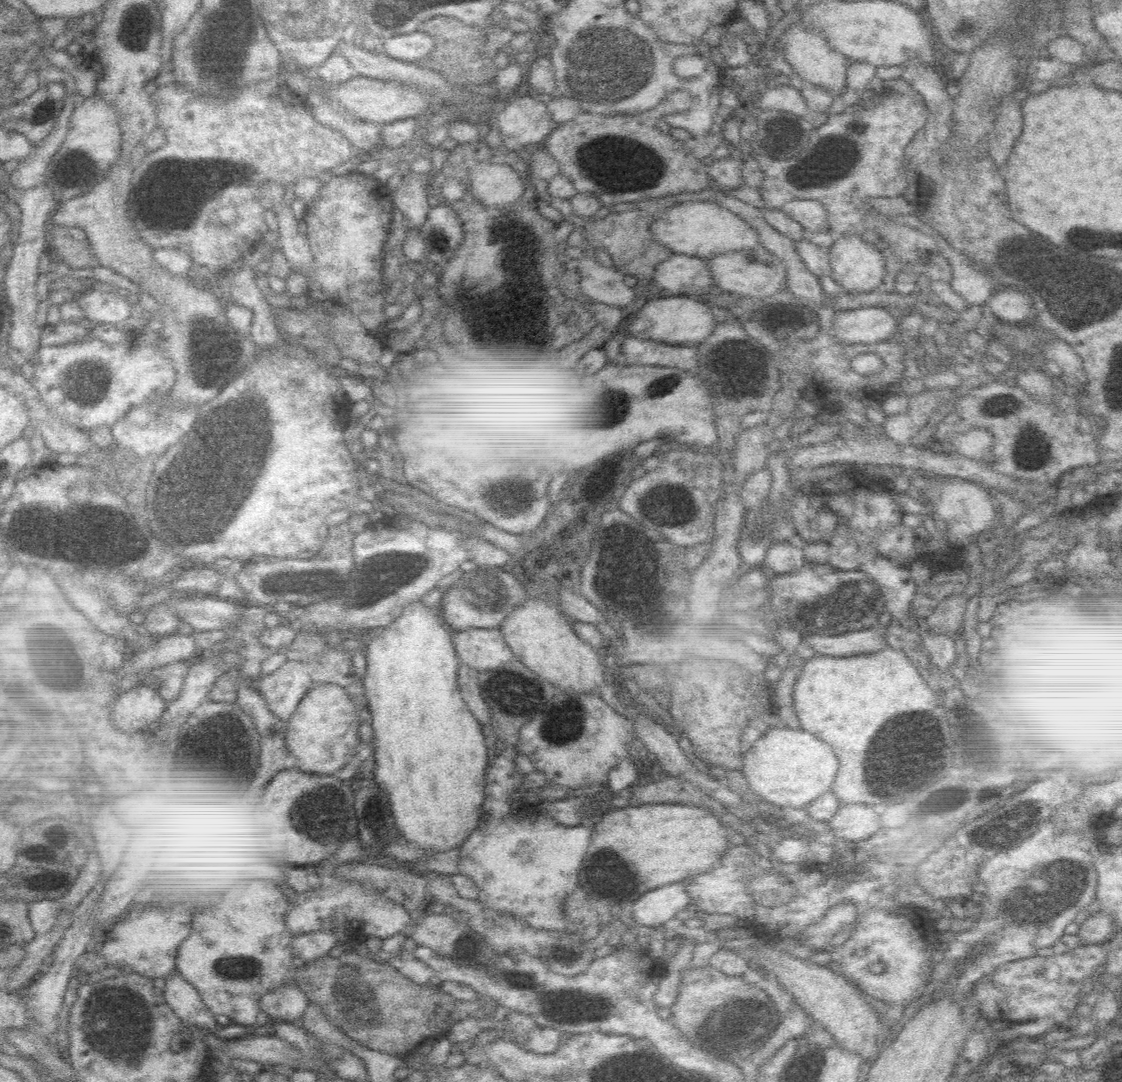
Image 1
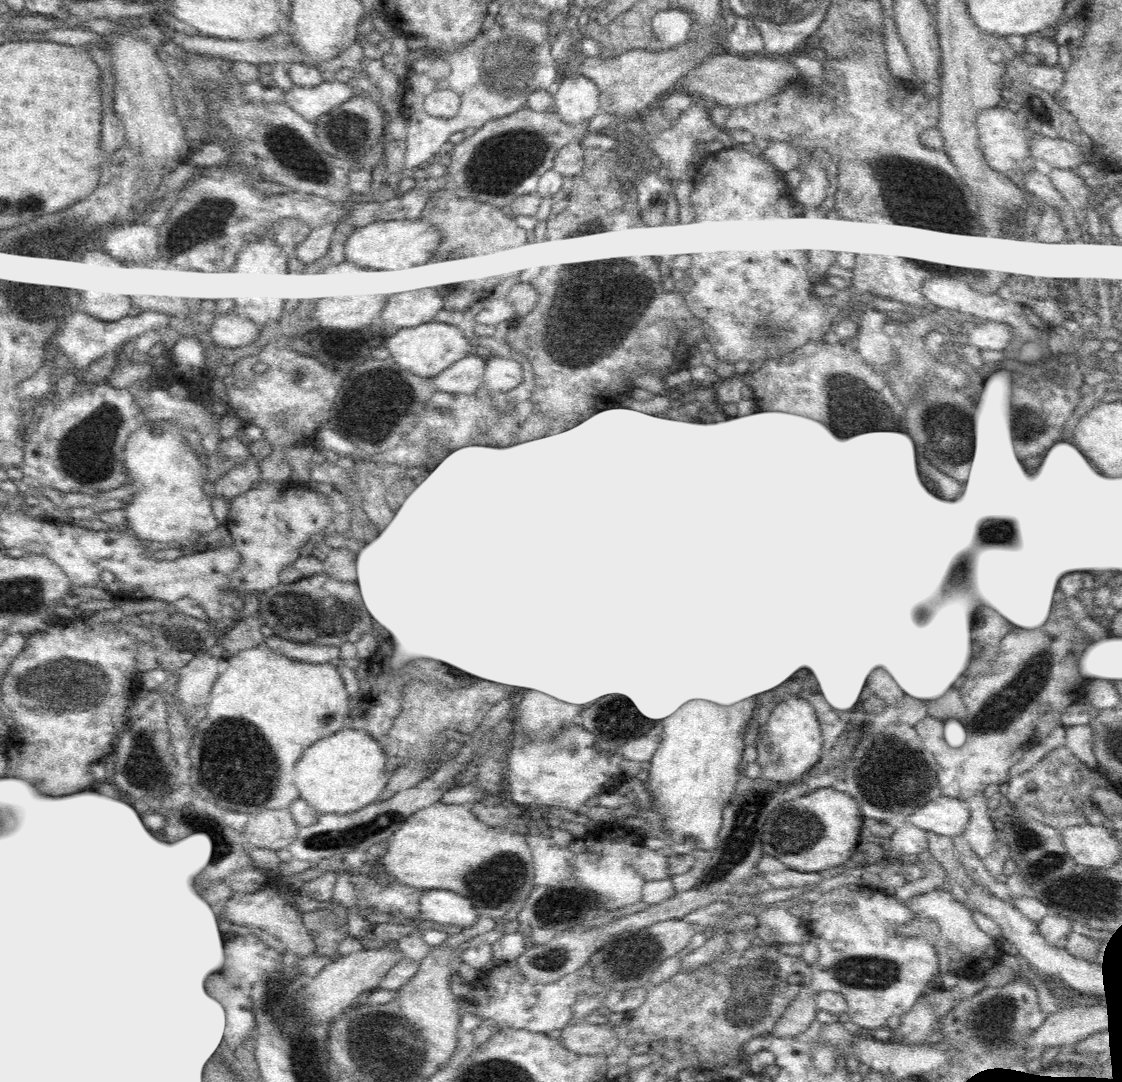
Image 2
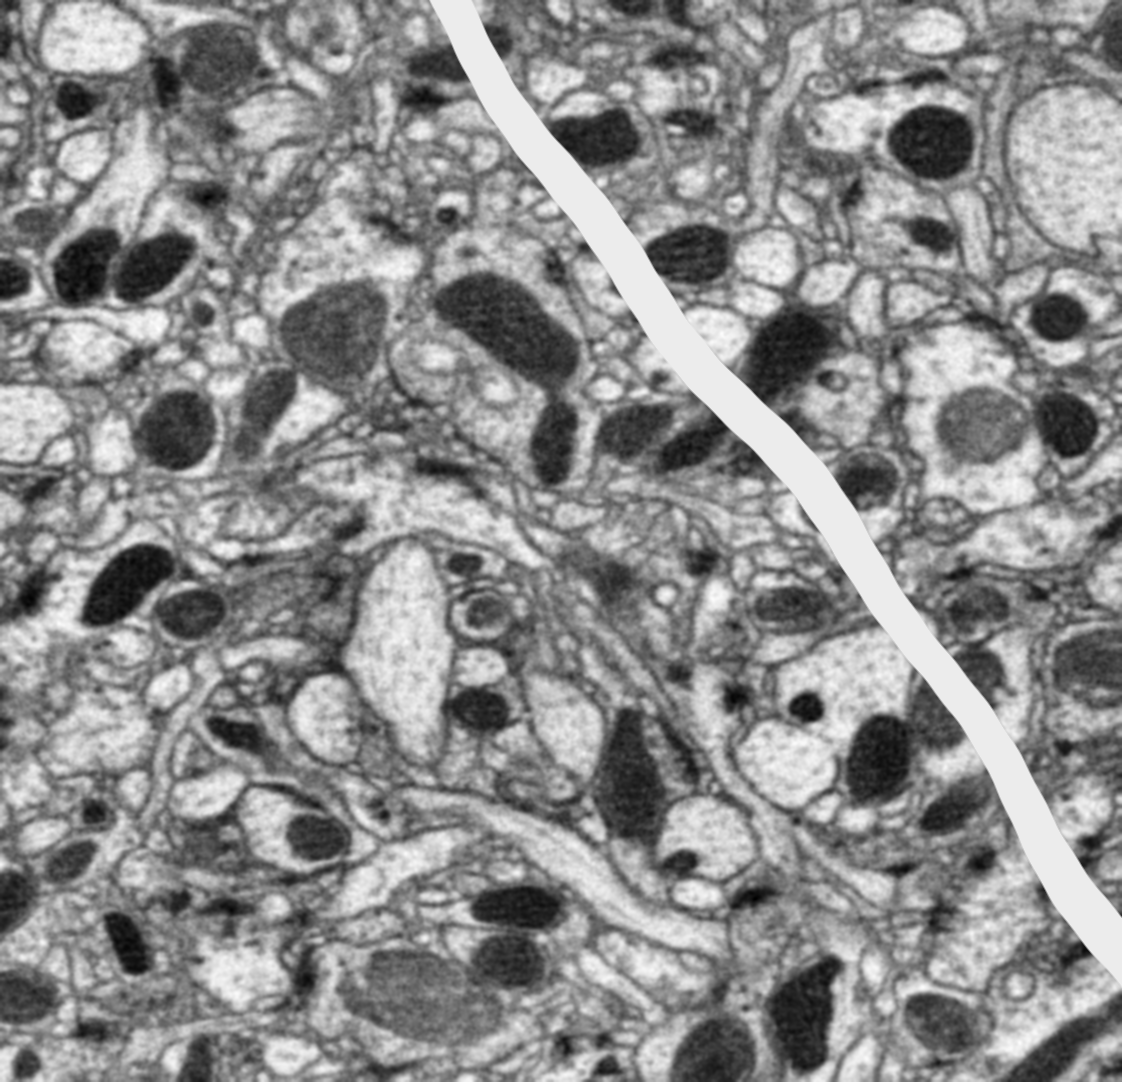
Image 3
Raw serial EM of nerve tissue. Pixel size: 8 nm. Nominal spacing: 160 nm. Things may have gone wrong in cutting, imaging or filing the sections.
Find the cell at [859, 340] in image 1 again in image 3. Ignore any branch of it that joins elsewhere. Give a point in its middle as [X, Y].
[907, 303]

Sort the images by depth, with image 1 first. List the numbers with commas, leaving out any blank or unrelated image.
1, 2, 3

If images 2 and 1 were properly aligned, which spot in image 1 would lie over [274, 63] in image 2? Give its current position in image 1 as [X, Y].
[851, 82]

